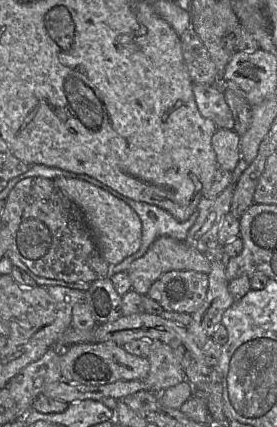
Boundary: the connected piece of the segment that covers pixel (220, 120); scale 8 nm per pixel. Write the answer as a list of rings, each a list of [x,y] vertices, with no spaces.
[[[193,83],[192,89],[203,117],[212,120],[217,129],[233,129],[233,115],[220,85]]]

